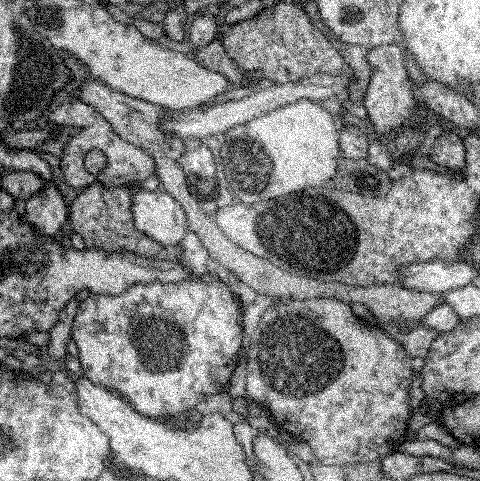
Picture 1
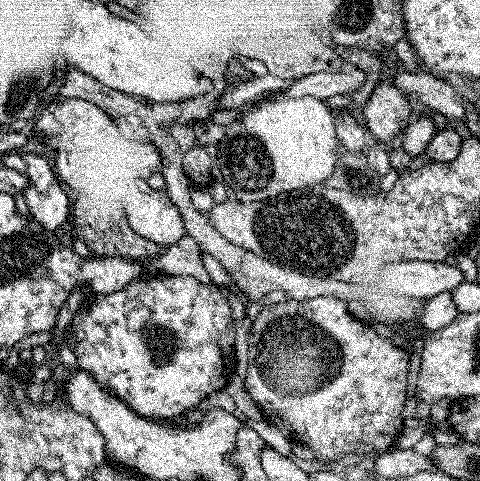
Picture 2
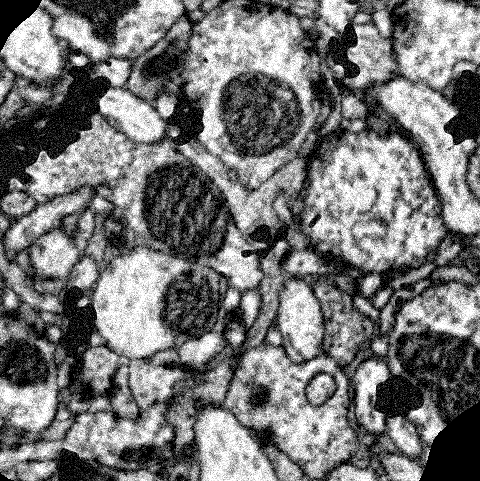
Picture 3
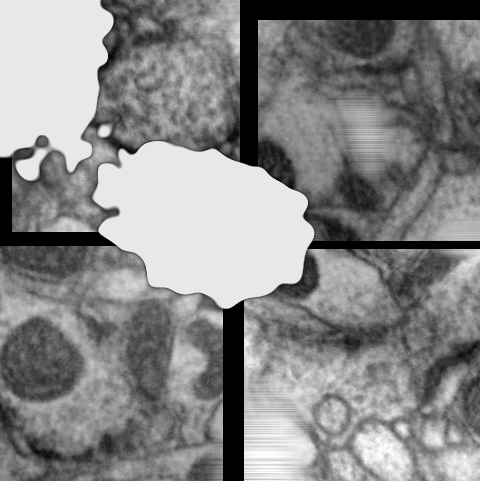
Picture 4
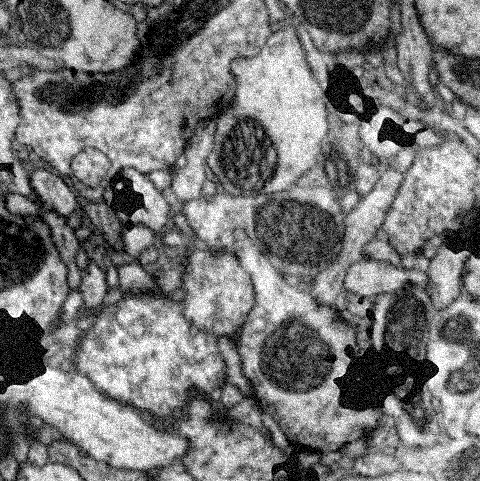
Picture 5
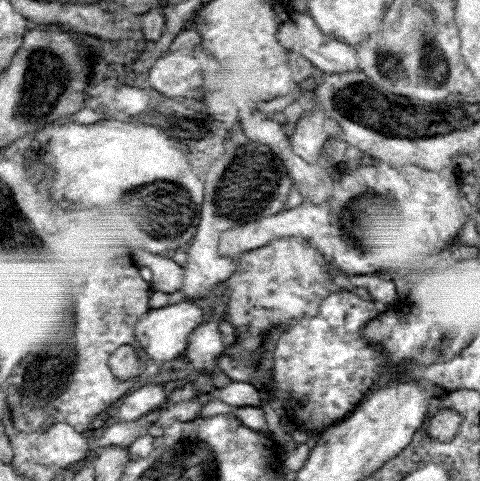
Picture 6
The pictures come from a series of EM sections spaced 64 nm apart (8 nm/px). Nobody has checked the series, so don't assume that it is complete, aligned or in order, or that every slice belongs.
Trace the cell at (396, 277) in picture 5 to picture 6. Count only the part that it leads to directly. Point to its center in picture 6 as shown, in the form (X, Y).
(308, 141)

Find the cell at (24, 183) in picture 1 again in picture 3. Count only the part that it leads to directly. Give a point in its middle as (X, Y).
(404, 433)

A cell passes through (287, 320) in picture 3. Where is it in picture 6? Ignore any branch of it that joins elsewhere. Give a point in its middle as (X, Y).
(162, 333)

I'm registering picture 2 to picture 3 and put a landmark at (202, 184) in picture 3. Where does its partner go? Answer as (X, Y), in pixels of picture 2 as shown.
(304, 265)

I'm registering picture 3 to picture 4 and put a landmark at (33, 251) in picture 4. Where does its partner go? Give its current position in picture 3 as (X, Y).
(202, 207)

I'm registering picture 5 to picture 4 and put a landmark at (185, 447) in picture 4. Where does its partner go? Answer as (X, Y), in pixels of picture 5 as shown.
(442, 442)

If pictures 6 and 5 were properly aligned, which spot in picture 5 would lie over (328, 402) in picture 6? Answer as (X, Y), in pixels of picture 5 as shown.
(110, 371)

